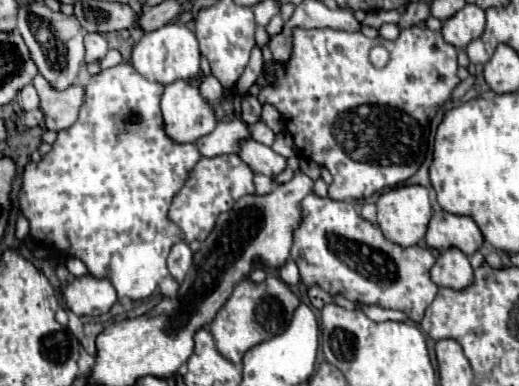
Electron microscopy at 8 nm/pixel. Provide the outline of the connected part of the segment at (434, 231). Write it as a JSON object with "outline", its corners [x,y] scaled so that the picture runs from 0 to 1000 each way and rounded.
{"outline":[[[855,544],[836,549],[817,622],[829,642],[840,642],[840,648],[882,642],[898,663],[913,658],[933,627],[929,601],[909,565],[875,560]]]}

